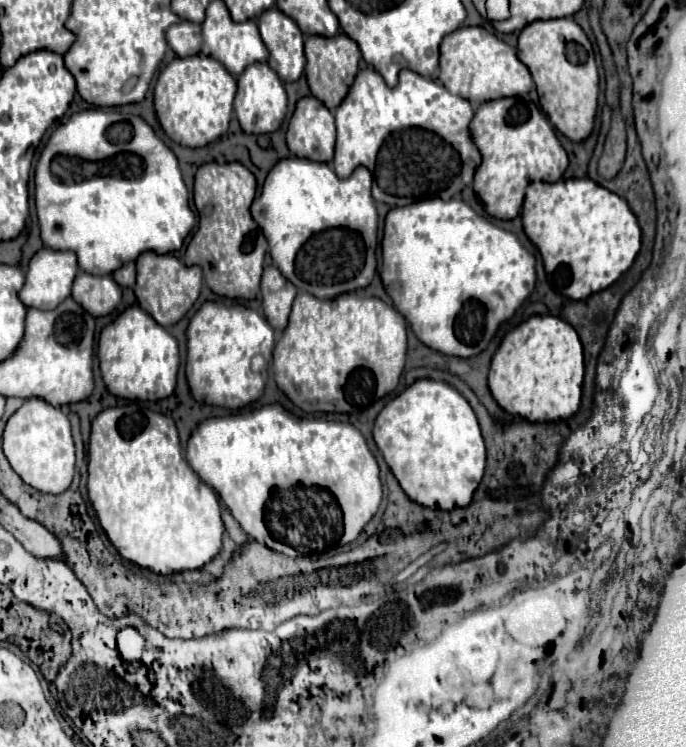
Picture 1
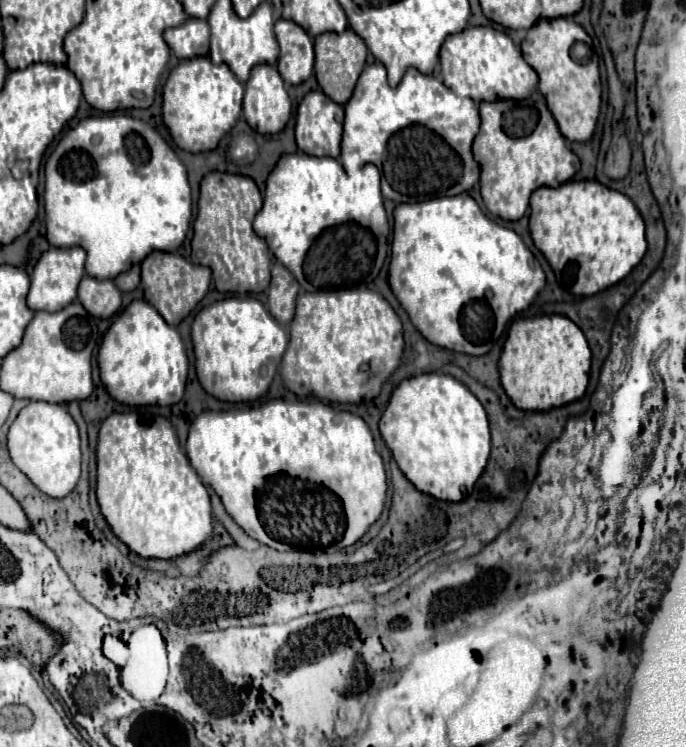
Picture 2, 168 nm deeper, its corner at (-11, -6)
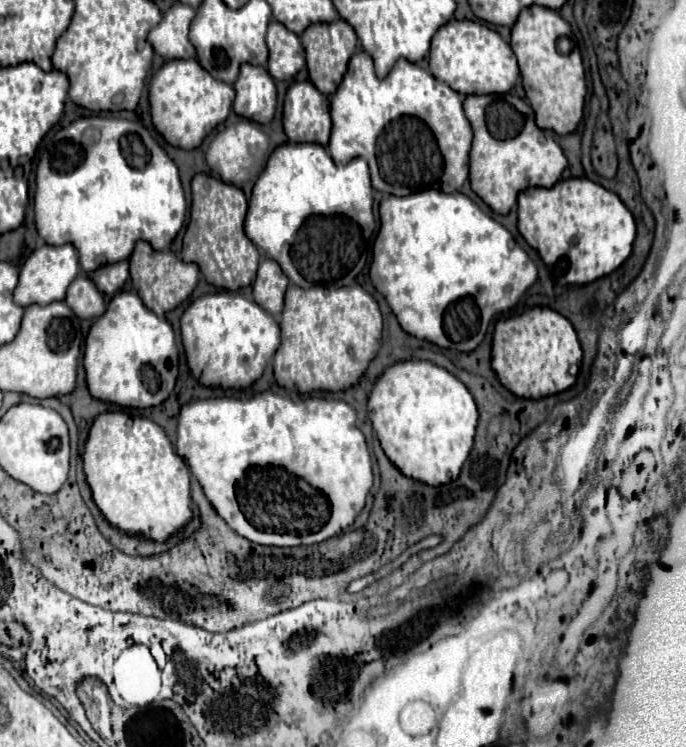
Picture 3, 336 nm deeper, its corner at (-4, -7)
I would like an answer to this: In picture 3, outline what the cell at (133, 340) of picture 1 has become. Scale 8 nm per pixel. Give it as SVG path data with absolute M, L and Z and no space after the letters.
M119 292L109 302L107 312L91 326L83 364L91 396L127 408L159 406L173 392L179 374L173 328L149 312L135 292Z

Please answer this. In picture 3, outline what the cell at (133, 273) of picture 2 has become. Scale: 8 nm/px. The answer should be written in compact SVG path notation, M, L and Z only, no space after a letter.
M123 260L123 262L117 262L117 264L107 264L105 268L99 268L97 272L89 274L89 278L97 284L97 288L103 294L113 296L123 288L123 284L129 278L129 262Z

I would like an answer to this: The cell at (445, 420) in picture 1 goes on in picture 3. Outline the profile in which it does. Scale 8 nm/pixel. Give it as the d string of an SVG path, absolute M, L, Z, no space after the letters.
M397 362L377 380L367 406L375 434L401 474L429 486L457 480L477 428L475 400L461 380L433 362Z

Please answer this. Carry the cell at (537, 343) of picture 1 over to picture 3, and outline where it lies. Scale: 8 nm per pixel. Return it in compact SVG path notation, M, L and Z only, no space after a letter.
M531 308L521 316L499 320L495 326L491 366L499 382L519 398L539 400L571 388L575 376L569 374L569 366L581 364L581 356L571 322L551 308Z

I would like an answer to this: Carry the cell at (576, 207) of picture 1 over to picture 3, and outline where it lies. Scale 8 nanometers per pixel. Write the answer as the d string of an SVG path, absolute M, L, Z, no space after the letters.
M569 178L561 180L551 188L527 188L519 194L519 232L531 248L539 252L551 278L557 284L591 284L597 278L603 278L617 270L631 254L635 240L635 220L627 206L615 192L605 190L603 186L587 178Z

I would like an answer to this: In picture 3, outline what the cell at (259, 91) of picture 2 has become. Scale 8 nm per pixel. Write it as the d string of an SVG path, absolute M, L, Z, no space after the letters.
M243 64L233 88L237 92L237 98L233 102L235 114L255 124L269 124L273 120L277 90L273 78L263 66Z

